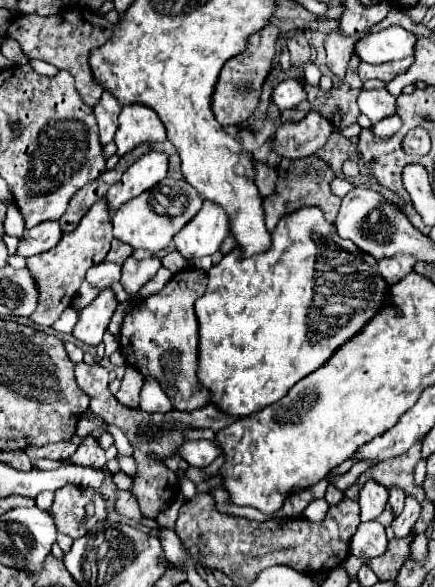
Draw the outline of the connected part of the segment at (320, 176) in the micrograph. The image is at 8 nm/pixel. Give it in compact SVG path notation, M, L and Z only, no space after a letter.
M310 155L306 159L298 159L298 161L292 161L292 159L282 159L280 165L278 165L278 181L276 181L276 191L274 195L270 195L270 199L264 199L262 201L262 207L264 207L264 215L266 215L266 229L268 231L274 231L276 223L280 221L282 215L286 213L292 213L296 211L298 207L310 207L310 205L316 205L324 211L324 217L334 223L336 215L338 215L338 207L340 207L340 197L332 193L330 189L330 183L336 179L334 171L330 169L330 165L316 157L316 155Z

